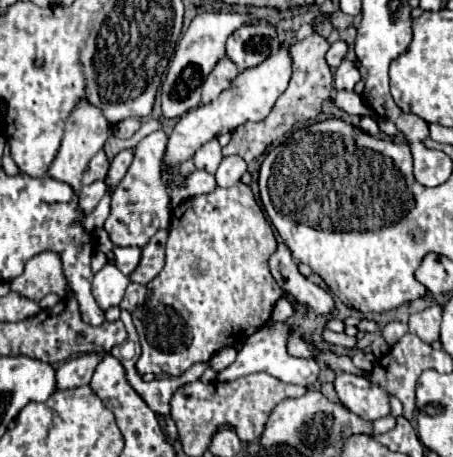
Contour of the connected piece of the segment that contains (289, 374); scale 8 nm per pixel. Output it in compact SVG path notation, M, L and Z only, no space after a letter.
M275 322L273 328L259 328L253 336L249 336L245 340L245 346L237 352L237 360L227 366L225 370L219 372L217 380L223 380L223 382L231 382L235 378L241 378L241 376L247 376L247 374L253 374L253 372L267 372L275 378L279 378L281 382L287 382L287 384L299 384L299 386L309 386L317 380L319 376L319 366L315 360L305 360L305 358L295 358L295 356L289 356L287 354L287 332L289 328L283 324L283 322Z

